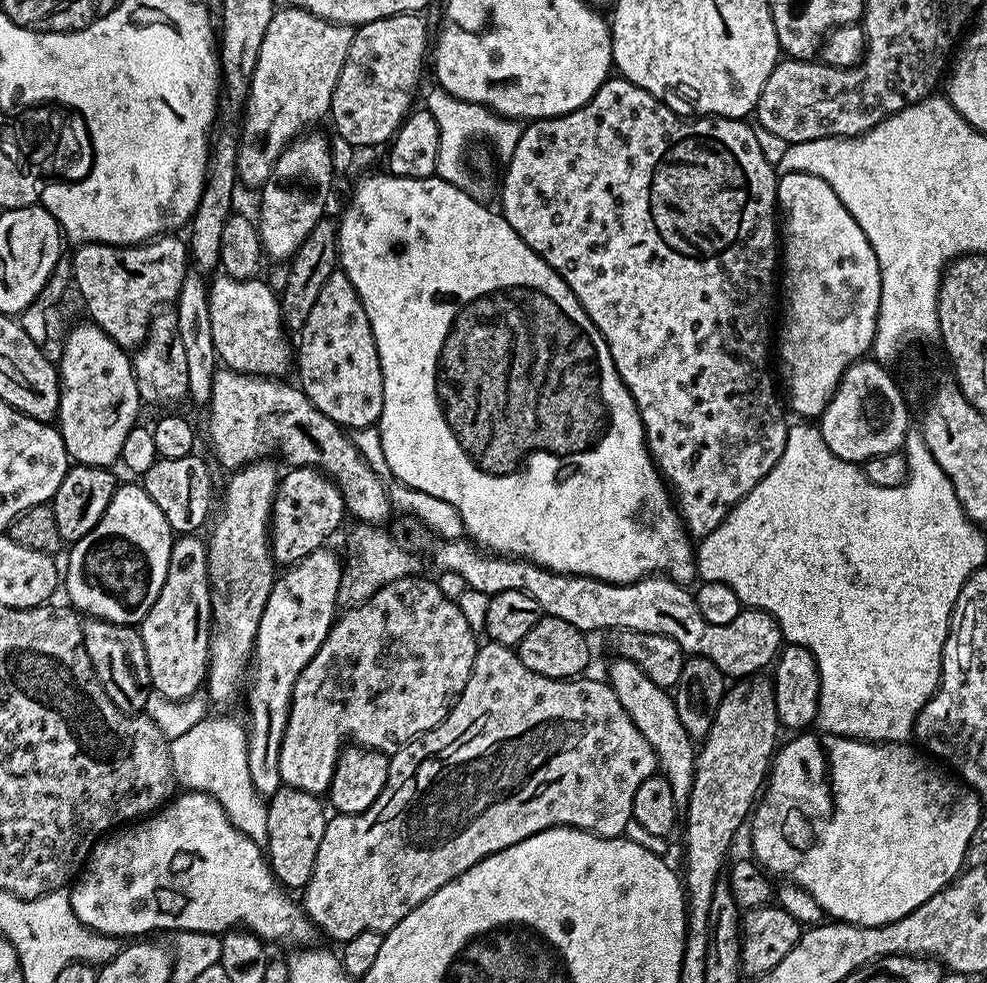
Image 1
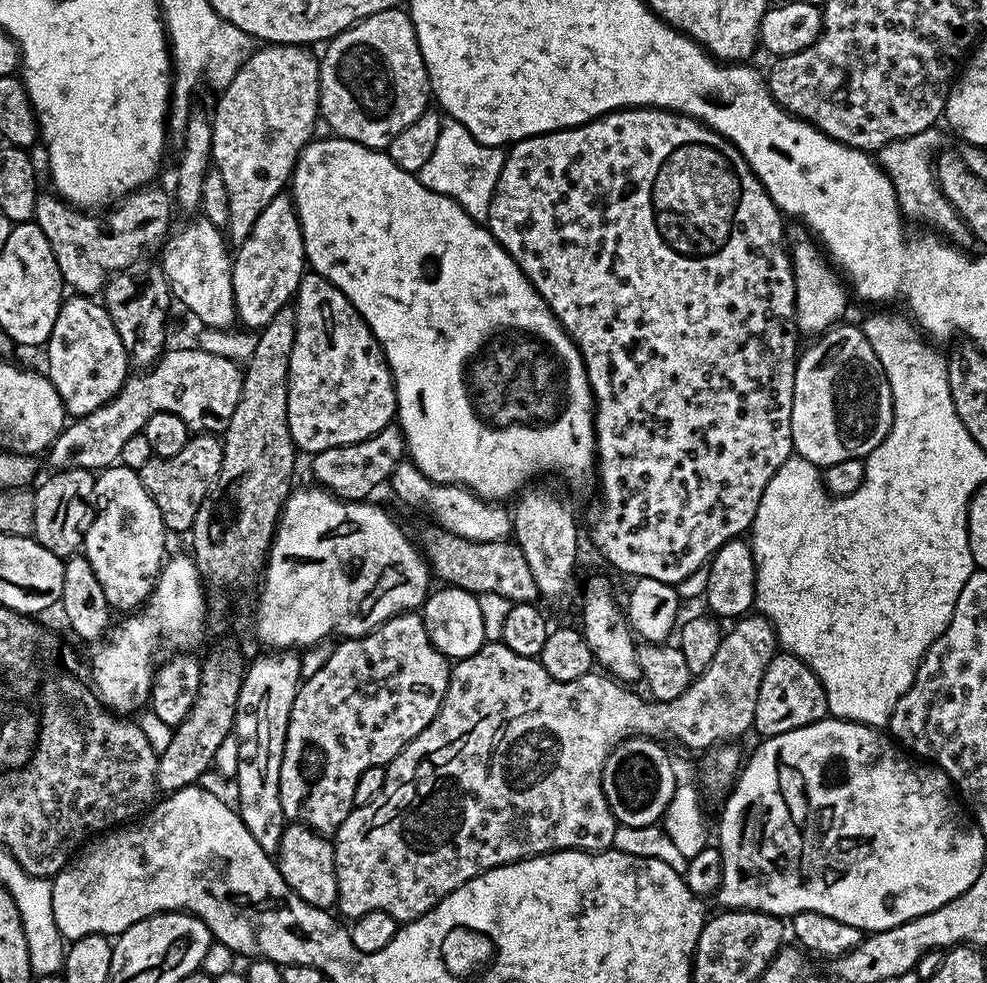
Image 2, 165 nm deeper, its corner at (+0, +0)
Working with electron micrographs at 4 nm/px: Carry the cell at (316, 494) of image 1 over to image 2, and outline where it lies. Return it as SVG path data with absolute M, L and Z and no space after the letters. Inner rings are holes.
M399 423L386 425L377 434L362 442L354 442L346 446L334 446L330 450L322 450L311 457L312 476L317 485L323 486L340 500L364 502L379 484L387 485L392 479L392 471L400 461L405 459L406 445L404 431Z

